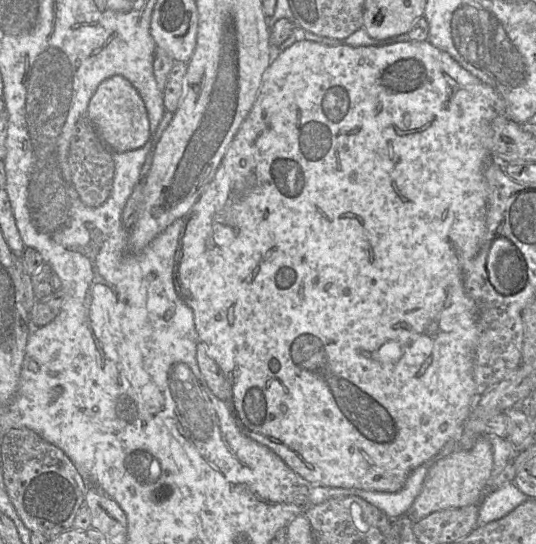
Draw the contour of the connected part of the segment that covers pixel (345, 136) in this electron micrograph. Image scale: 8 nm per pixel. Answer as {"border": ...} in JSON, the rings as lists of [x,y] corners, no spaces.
{"border":[[[297,40],[274,56],[263,75],[256,101],[228,147],[212,182],[189,212],[179,218],[183,219],[183,228],[174,271],[174,285],[181,300],[192,313],[199,341],[205,344],[208,354],[229,380],[228,404],[237,424],[247,437],[272,450],[309,485],[397,492],[403,488],[413,470],[436,457],[450,440],[459,442],[464,423],[477,397],[473,379],[473,358],[478,339],[477,310],[473,300],[464,291],[462,278],[464,266],[474,257],[486,228],[488,188],[484,169],[492,160],[488,150],[492,136],[491,123],[502,115],[506,115],[506,104],[499,93],[429,42],[400,41],[378,46],[329,46],[314,41]]]}

